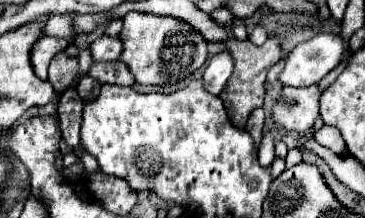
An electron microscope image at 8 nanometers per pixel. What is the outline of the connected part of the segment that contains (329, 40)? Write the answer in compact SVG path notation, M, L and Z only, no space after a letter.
M321 32L299 44L289 56L279 80L287 86L311 86L327 76L343 58L347 42L341 34Z

